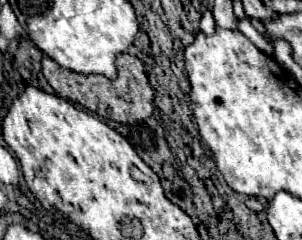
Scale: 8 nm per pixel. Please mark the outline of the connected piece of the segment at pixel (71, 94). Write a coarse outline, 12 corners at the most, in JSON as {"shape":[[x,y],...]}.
{"shape":[[136,56],[116,58],[114,80],[62,68],[42,74],[60,98],[104,120],[134,124],[154,112]]}

